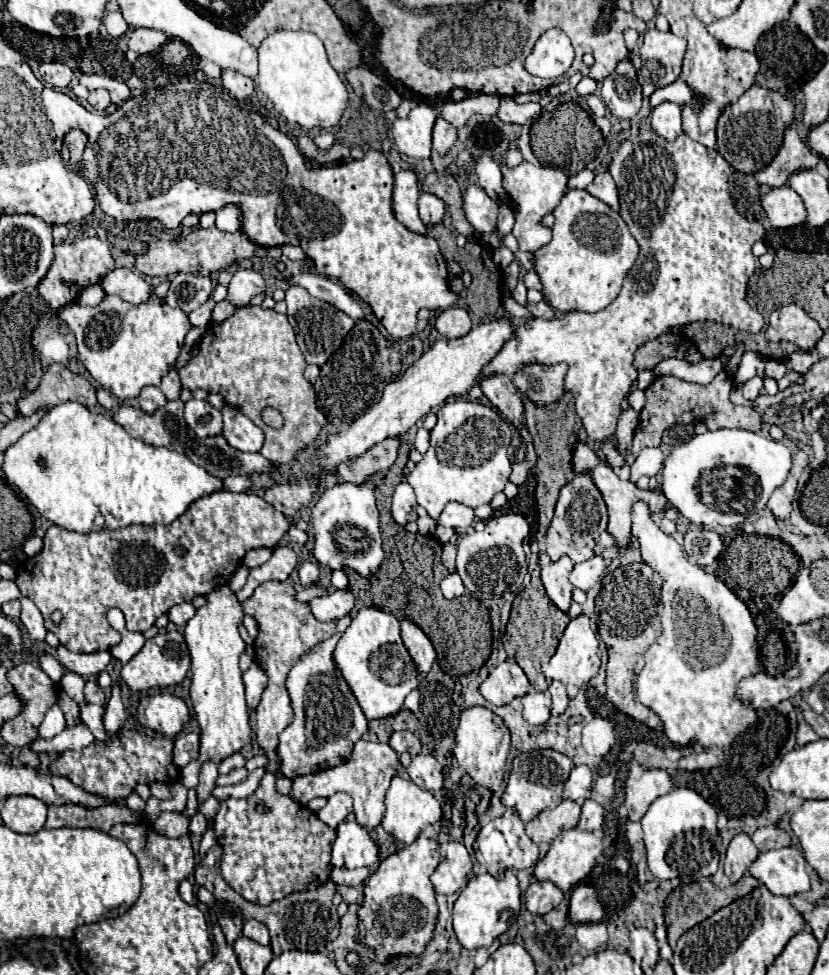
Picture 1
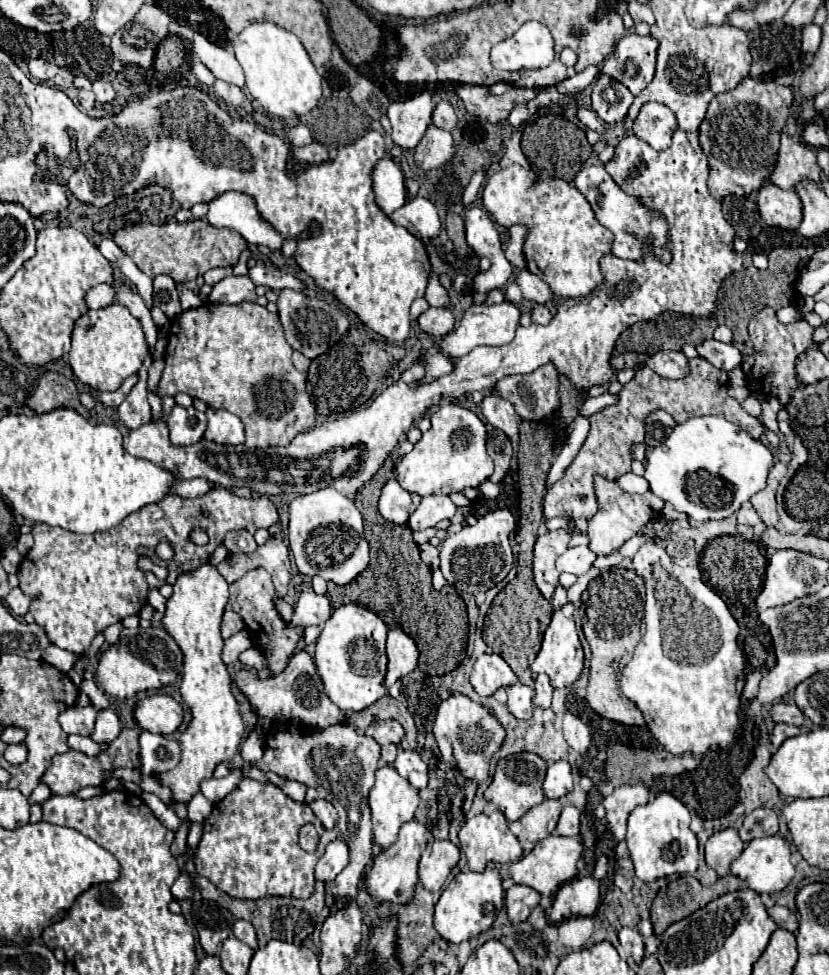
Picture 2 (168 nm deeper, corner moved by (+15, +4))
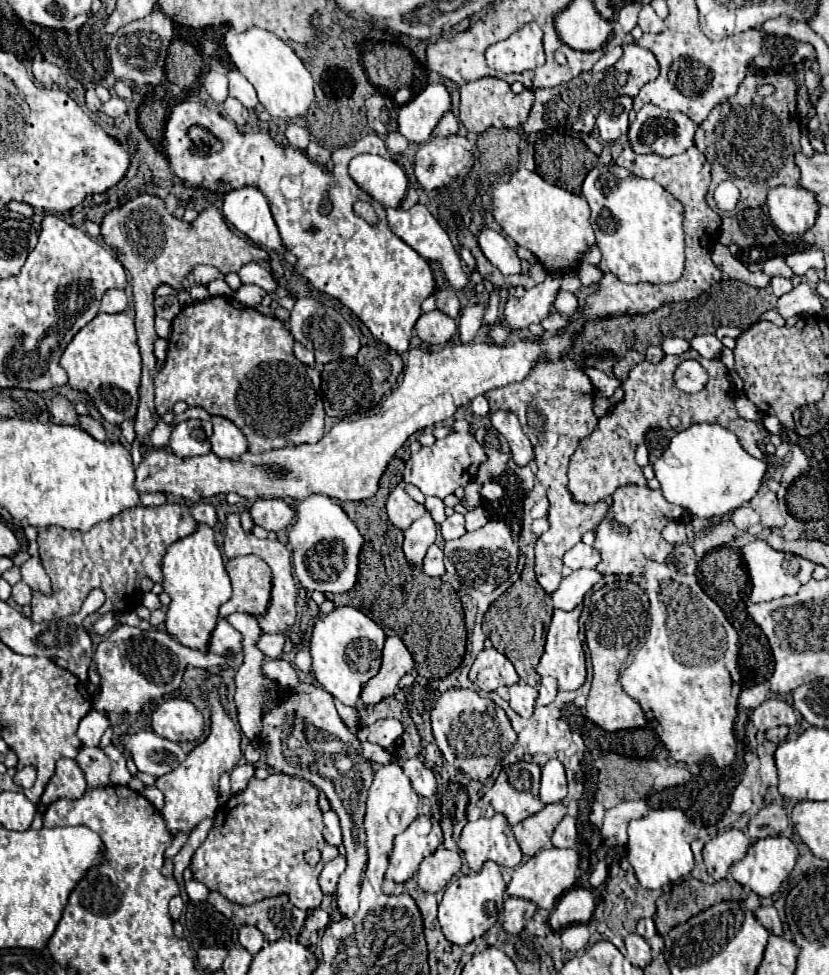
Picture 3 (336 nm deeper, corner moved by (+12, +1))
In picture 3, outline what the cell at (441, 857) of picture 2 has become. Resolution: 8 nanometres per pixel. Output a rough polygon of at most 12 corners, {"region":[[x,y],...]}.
{"region":[[440,845],[418,869],[426,893],[444,891],[462,867],[458,851]]}

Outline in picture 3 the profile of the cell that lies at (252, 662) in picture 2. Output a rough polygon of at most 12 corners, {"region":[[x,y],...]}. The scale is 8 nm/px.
{"region":[[264,661],[284,697],[262,761],[310,781],[342,825],[342,917],[358,911],[374,769],[330,693]]}

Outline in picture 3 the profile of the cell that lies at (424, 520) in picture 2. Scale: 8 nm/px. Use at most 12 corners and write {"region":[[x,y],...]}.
{"region":[[426,511],[404,531],[404,555],[422,563],[436,539],[436,523]]}

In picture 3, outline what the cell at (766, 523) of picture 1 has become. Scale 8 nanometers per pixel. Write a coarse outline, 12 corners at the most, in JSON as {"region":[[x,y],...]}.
{"region":[[749,505],[734,511],[732,521],[747,530],[760,518]]}

